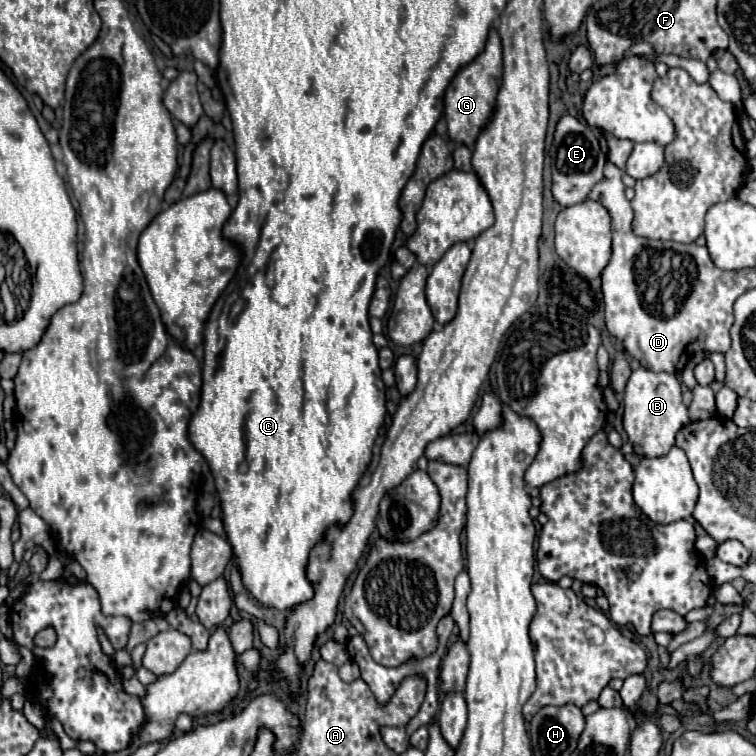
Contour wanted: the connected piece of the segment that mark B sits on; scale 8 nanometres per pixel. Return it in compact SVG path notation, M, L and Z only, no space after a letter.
M644 367L632 371L626 383L626 391L624 391L622 423L638 455L660 457L662 453L668 453L674 445L674 437L678 429L690 423L688 409L682 403L682 389L680 389L678 375L676 373L654 373Z

